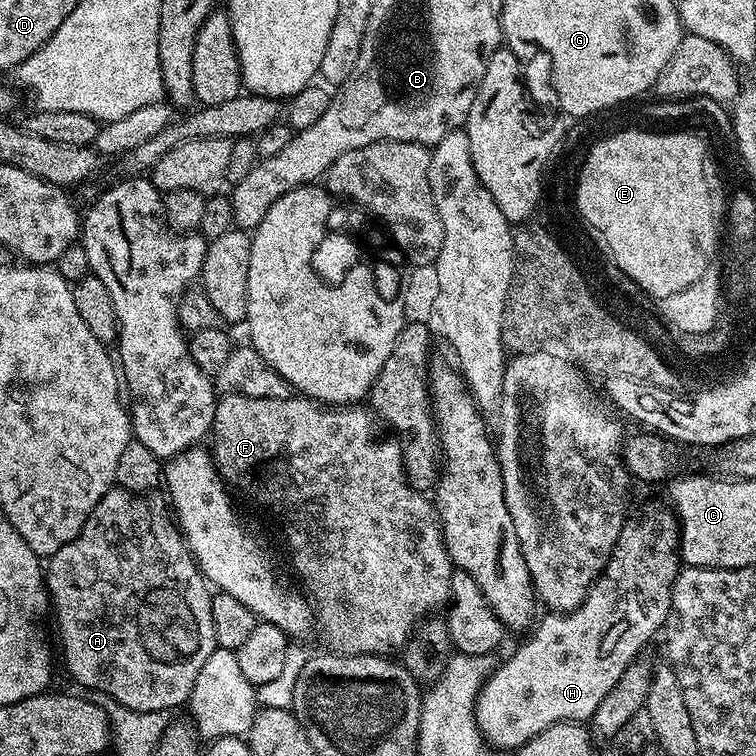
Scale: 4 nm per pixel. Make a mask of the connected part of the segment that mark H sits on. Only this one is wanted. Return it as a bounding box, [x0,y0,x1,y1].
[476,507,680,750]

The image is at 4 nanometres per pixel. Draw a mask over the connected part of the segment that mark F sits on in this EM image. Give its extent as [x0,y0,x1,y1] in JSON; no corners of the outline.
[210,394,454,658]

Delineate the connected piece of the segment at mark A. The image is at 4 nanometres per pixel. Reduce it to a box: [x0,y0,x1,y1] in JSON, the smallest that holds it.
[46,486,216,712]

